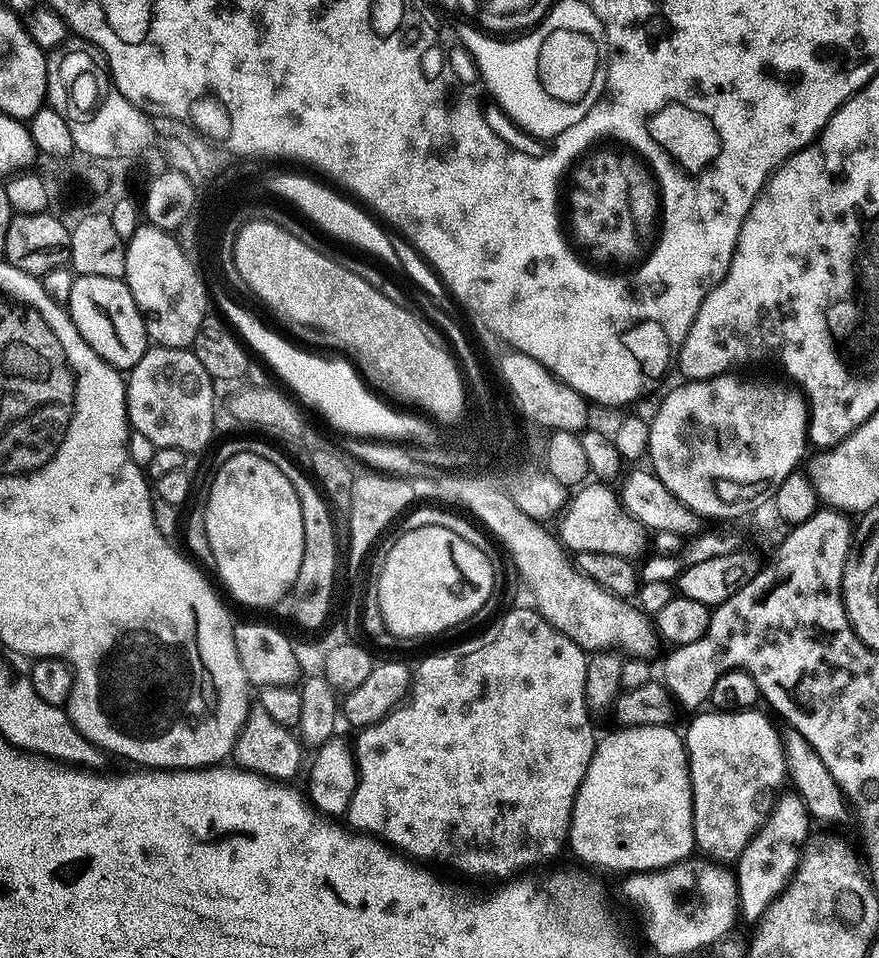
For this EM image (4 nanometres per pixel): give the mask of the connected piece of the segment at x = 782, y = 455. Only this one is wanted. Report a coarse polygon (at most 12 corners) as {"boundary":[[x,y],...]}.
{"boundary":[[739,375],[681,383],[648,425],[651,471],[668,474],[672,438],[712,422],[748,482],[784,481],[803,461],[806,404]]}

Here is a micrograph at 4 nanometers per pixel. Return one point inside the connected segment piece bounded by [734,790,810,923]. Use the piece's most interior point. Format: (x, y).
(763, 871)

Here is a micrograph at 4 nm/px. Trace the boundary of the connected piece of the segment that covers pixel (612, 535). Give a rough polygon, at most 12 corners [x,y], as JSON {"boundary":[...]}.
{"boundary":[[615,491],[571,493],[558,539],[569,553],[636,557],[646,529]]}

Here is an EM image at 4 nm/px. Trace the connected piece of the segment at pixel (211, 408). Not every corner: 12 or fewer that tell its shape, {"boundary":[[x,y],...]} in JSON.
{"boundary":[[149,347],[126,376],[128,423],[200,452],[216,388],[186,348]]}

